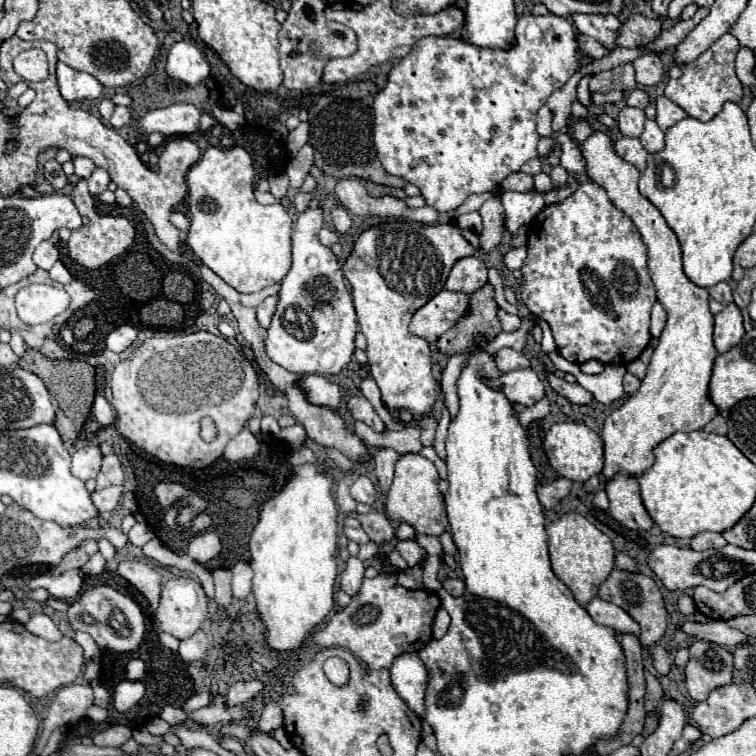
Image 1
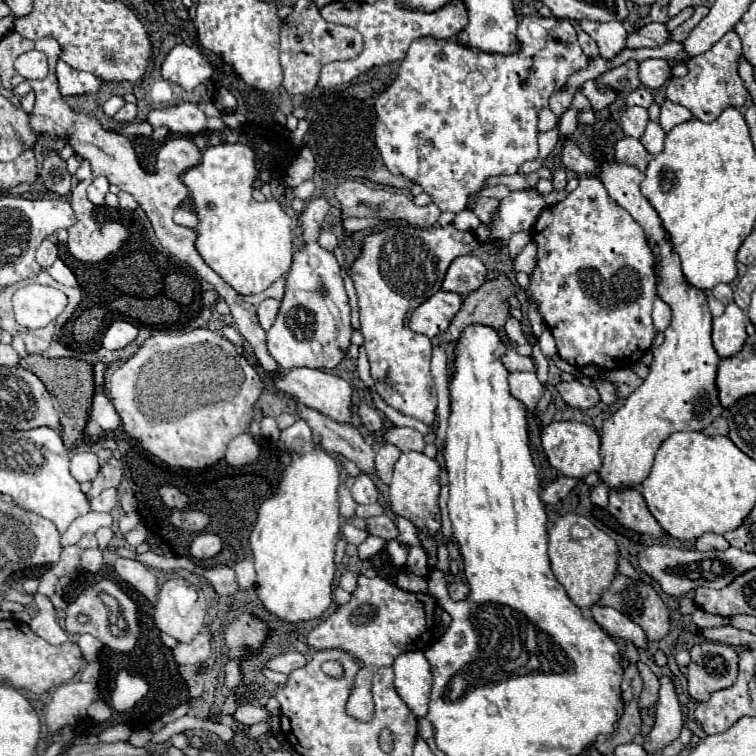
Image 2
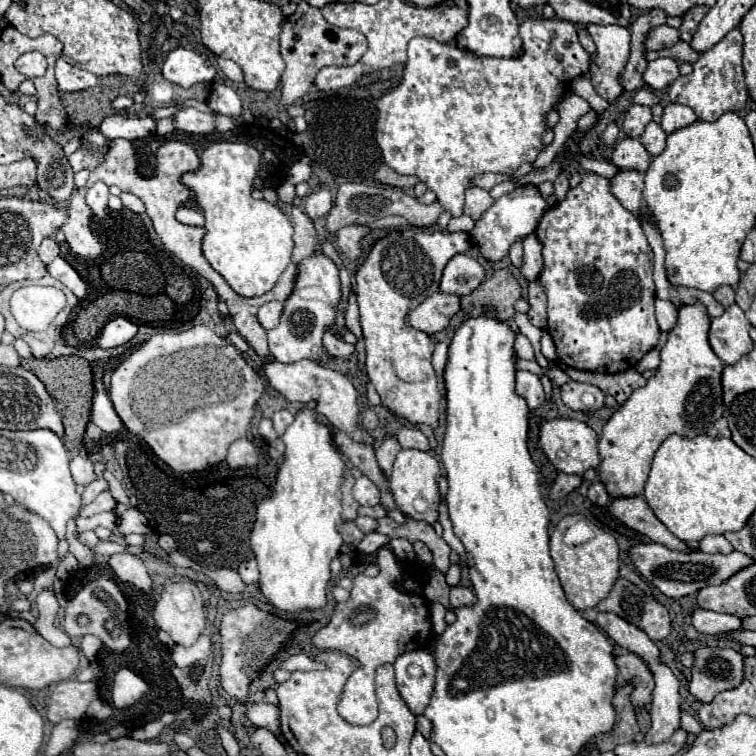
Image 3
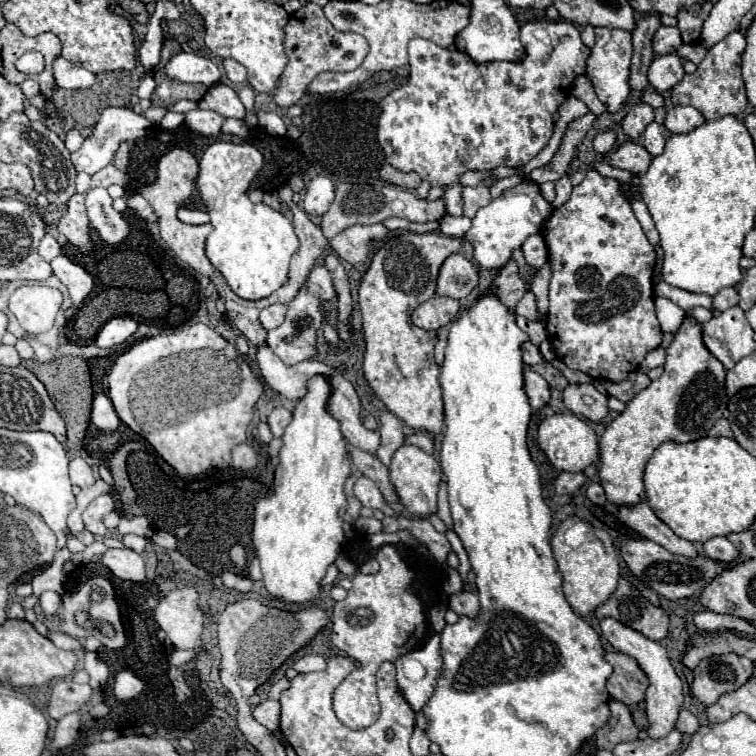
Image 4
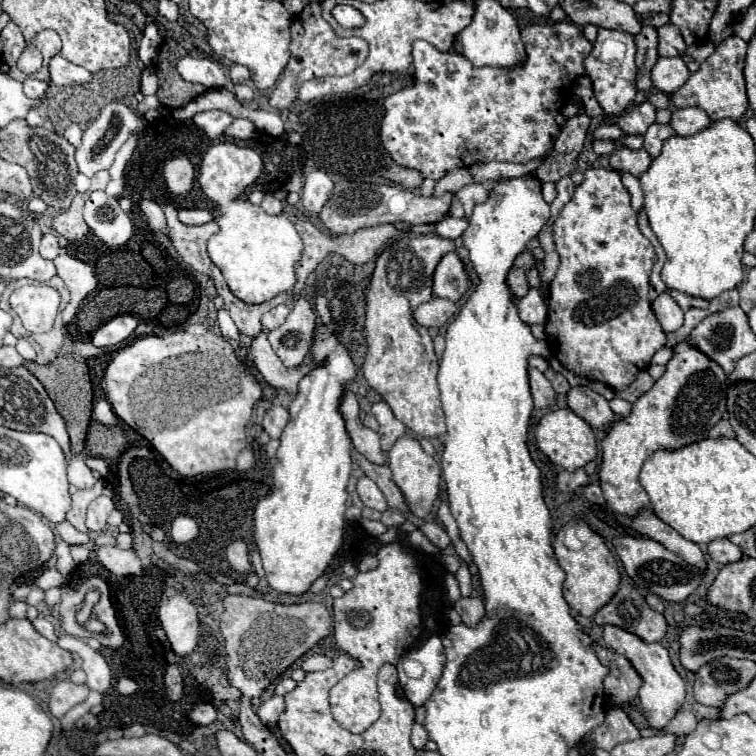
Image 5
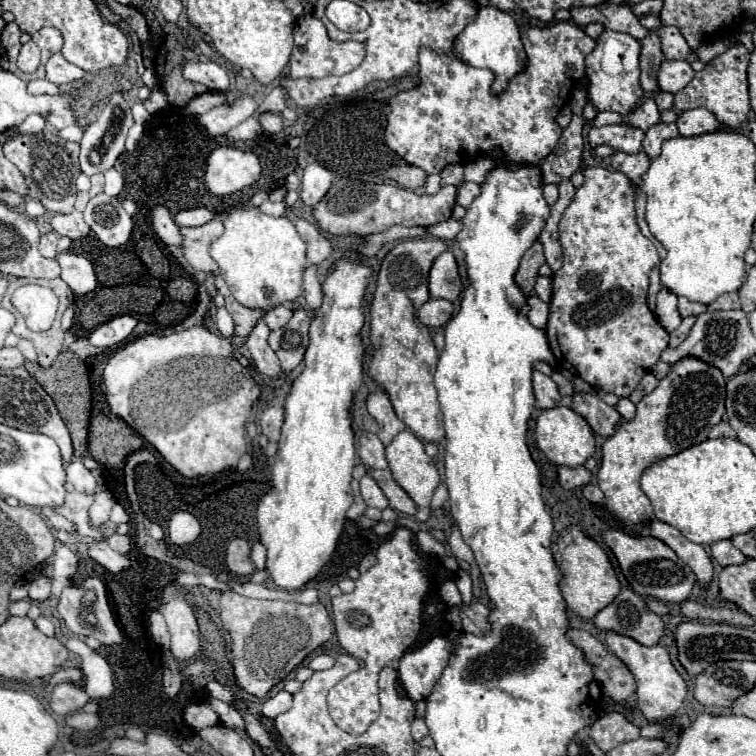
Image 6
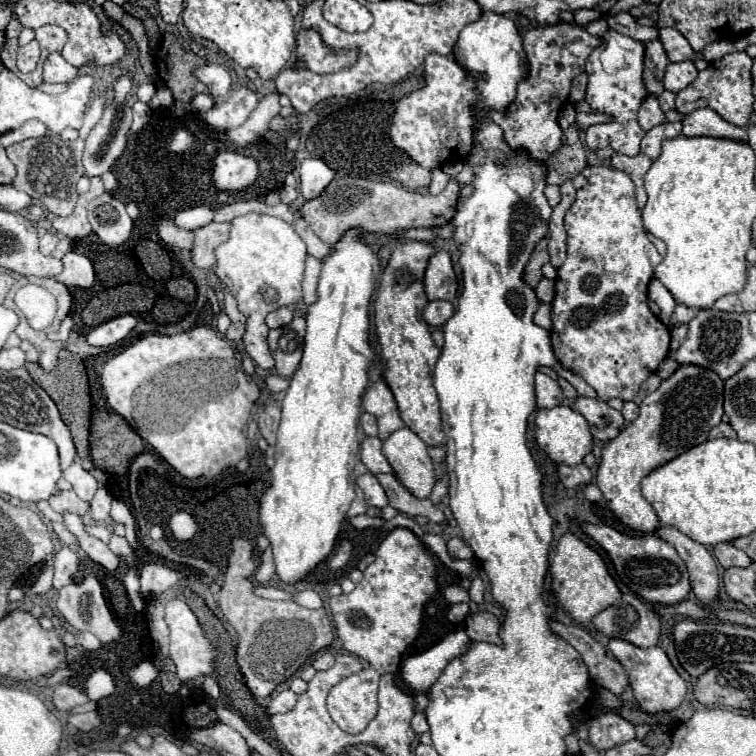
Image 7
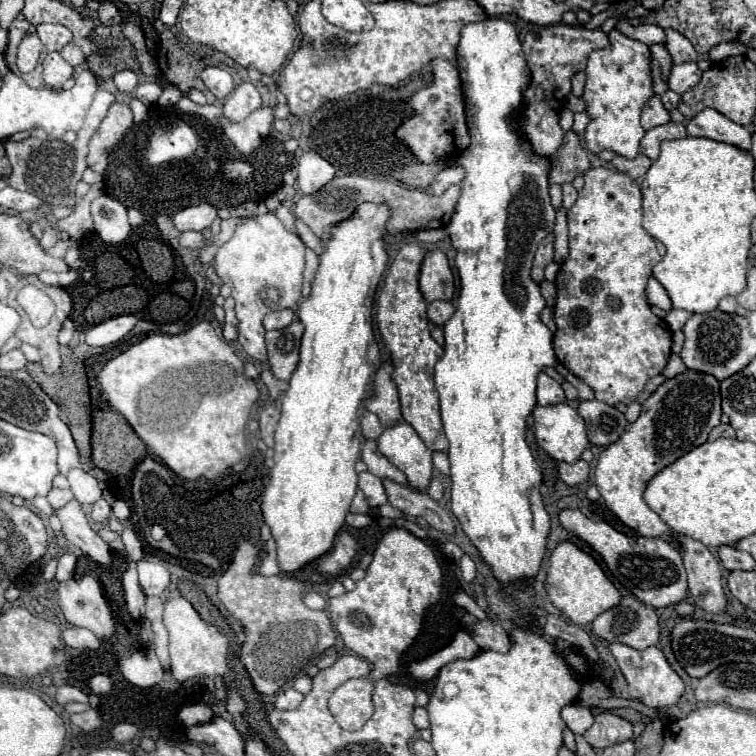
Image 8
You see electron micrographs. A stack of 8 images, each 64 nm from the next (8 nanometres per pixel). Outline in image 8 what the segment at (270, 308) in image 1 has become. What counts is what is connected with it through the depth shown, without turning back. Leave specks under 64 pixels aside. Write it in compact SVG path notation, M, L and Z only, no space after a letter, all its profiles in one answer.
M284 308L284 310L278 310L278 312L270 312L270 314L264 318L264 328L266 328L266 330L282 330L282 328L286 328L292 320L294 320L294 312L292 312L290 308Z

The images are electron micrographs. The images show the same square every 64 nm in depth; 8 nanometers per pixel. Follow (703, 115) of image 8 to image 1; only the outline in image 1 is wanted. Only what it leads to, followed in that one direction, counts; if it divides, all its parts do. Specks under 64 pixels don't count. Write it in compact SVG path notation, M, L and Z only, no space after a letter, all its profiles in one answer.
M658 96L654 104L656 104L656 124L662 130L668 130L670 126L674 126L682 118L686 118L686 112L680 106L676 106L674 102L670 102L666 96Z

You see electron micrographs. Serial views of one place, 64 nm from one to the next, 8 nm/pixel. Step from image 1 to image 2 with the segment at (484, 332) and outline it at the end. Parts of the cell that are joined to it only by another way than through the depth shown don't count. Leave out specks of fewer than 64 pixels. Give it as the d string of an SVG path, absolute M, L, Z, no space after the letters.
M504 274L494 280L482 284L482 288L464 296L464 304L460 312L450 322L450 328L444 332L444 344L458 342L464 328L472 324L484 324L490 328L502 328L510 318L506 298L514 294L514 286L508 282Z

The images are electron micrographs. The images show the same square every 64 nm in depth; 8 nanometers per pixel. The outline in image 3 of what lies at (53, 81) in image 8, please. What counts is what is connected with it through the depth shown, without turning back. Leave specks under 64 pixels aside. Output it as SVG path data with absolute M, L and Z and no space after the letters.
M62 58L56 62L56 80L60 92L80 92L86 88L94 88L98 82L98 78L92 72L74 68Z

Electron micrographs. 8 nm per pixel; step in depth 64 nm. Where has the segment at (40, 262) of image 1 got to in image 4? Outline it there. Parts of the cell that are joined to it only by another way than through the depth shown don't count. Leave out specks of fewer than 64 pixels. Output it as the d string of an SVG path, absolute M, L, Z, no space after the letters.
M46 234L40 242L40 256L46 260L46 262L52 262L58 254L60 254L60 244L56 242L56 238L52 234Z

